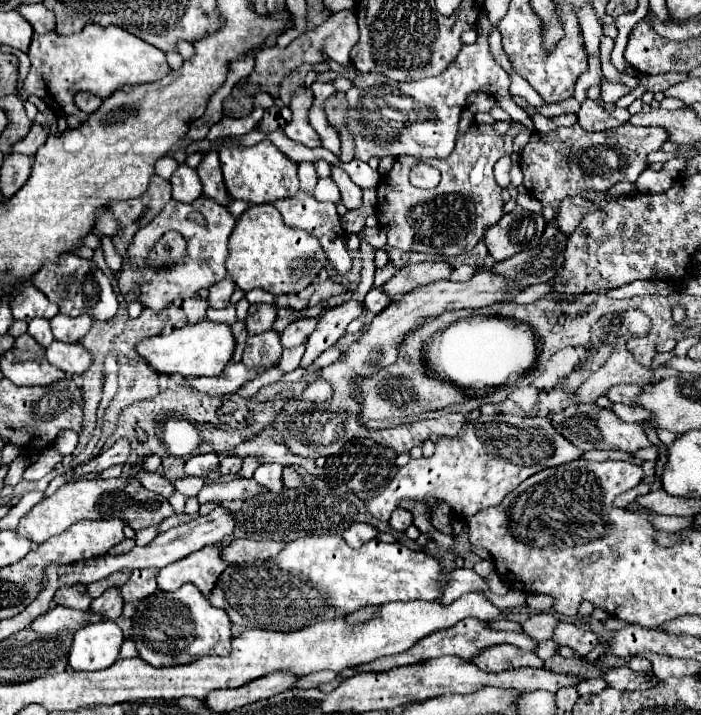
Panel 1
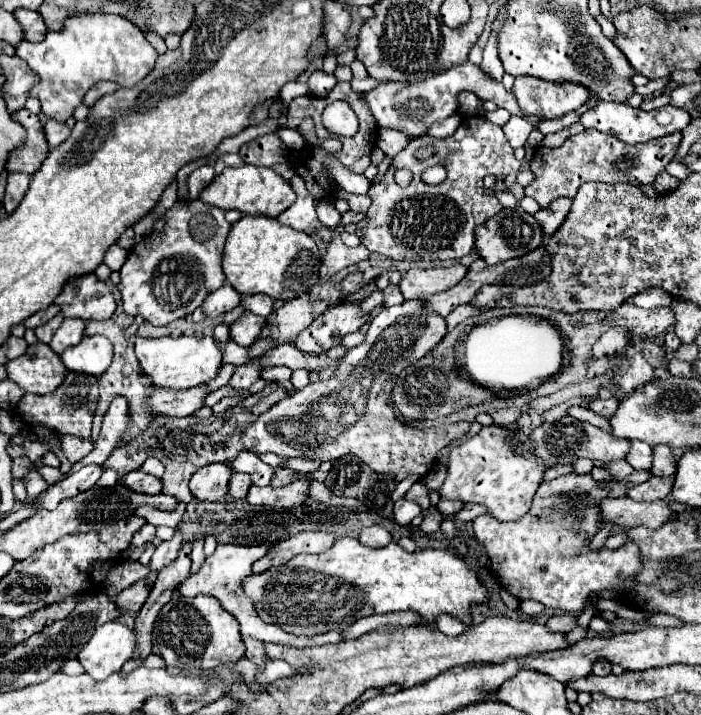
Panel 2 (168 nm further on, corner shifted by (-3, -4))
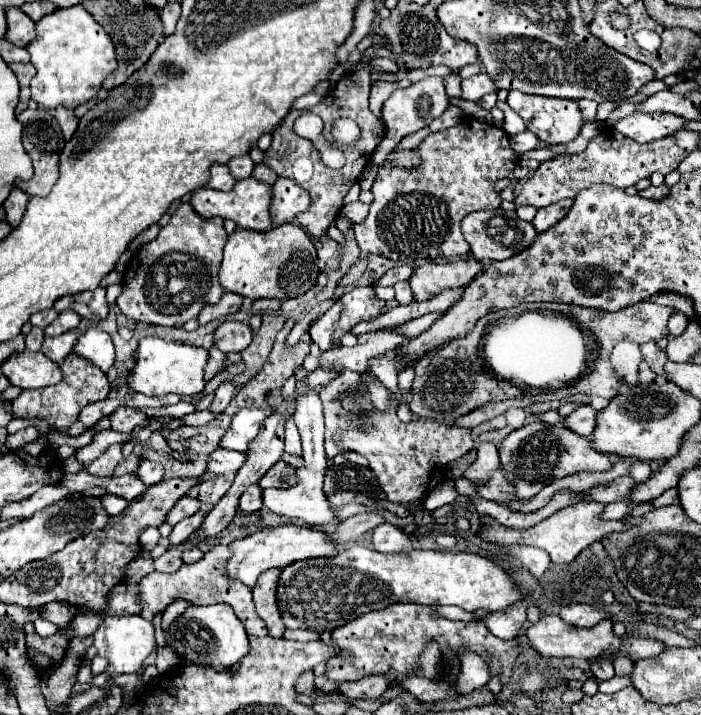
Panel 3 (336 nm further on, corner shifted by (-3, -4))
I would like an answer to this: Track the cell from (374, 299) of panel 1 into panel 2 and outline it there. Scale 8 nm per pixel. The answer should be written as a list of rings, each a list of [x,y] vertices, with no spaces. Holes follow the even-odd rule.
[[[389,285],[387,289],[383,289],[383,307],[391,307],[391,305],[399,305],[403,301],[401,291],[397,285]]]

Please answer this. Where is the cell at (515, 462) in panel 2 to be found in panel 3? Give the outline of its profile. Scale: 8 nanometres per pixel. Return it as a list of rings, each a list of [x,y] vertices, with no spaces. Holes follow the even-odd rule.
[[[497,469],[493,473],[493,477],[491,477],[489,483],[485,483],[481,487],[475,487],[475,489],[479,491],[481,497],[493,499],[493,501],[501,501],[501,503],[505,503],[507,499],[515,497],[515,489],[513,489],[513,485],[509,485],[509,481],[505,481],[501,469]]]

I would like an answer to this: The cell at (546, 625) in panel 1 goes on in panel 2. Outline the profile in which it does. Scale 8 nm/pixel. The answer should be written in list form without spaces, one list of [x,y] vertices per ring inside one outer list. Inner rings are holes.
[[[553,615],[545,627],[551,631],[551,633],[569,633],[571,629],[577,627],[577,617],[575,615]]]

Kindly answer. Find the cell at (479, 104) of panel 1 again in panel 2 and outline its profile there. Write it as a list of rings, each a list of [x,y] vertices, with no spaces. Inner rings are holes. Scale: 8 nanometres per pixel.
[[[465,91],[465,93],[459,95],[459,113],[461,113],[463,117],[475,115],[477,109],[479,109],[479,97],[477,97],[475,93]]]

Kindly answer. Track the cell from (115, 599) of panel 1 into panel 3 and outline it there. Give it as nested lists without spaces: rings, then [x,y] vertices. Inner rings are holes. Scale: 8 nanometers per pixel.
[[[217,545],[211,551],[207,551],[203,555],[201,561],[193,563],[193,565],[183,565],[179,571],[167,575],[167,573],[151,573],[149,577],[141,579],[141,617],[151,617],[165,609],[167,605],[175,603],[177,599],[185,599],[189,605],[215,605],[215,603],[229,603],[237,617],[241,617],[241,621],[245,623],[245,629],[249,635],[267,635],[267,627],[263,623],[263,619],[257,615],[255,605],[253,605],[253,597],[251,597],[251,589],[237,581],[237,579],[229,579],[227,577],[227,561],[231,559],[231,549],[227,545]]]

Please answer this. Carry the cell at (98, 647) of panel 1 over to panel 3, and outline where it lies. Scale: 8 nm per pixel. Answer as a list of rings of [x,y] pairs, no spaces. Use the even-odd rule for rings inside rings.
[[[125,615],[125,617],[105,617],[105,621],[95,631],[95,647],[101,657],[109,659],[107,675],[113,673],[135,673],[141,669],[141,663],[157,649],[155,641],[155,625],[149,619],[143,619],[141,615]]]

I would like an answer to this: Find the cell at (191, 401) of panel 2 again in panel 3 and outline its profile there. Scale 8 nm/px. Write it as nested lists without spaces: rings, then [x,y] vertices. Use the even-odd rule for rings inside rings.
[[[119,407],[115,409],[111,415],[109,415],[109,421],[111,421],[111,429],[113,431],[123,431],[123,433],[131,433],[131,429],[143,425],[149,417],[139,413],[137,409],[133,407]]]

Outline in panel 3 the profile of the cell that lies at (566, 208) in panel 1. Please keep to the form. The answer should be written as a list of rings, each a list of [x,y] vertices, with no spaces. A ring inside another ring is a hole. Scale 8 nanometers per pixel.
[[[563,199],[563,201],[559,201],[559,203],[553,203],[553,205],[543,207],[541,211],[537,211],[535,219],[531,221],[533,227],[535,227],[535,231],[541,233],[541,231],[549,229],[551,225],[555,225],[557,221],[561,221],[561,219],[567,215],[567,211],[571,209],[571,205],[573,205],[571,199]]]

